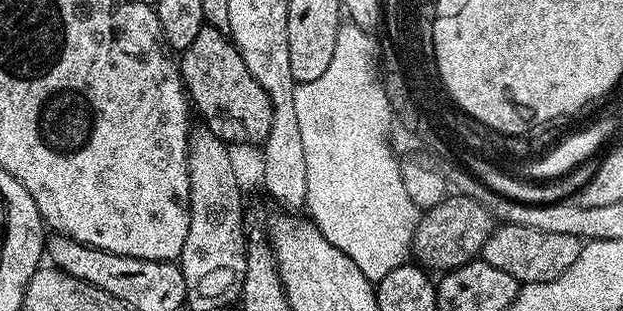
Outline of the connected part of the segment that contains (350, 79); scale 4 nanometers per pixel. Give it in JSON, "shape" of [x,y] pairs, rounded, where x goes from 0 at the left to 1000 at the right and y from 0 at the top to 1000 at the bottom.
{"shape":[[[547,71],[528,215],[509,257],[475,270],[472,363],[478,376],[478,418],[485,424],[485,482],[491,489],[493,688],[536,801],[549,801],[589,897],[607,904],[626,865],[657,842],[661,765],[677,678],[658,646],[645,595],[644,514],[629,502],[626,415],[632,386],[610,215],[604,209],[604,138],[597,122],[599,103],[584,100],[573,74]]]}

